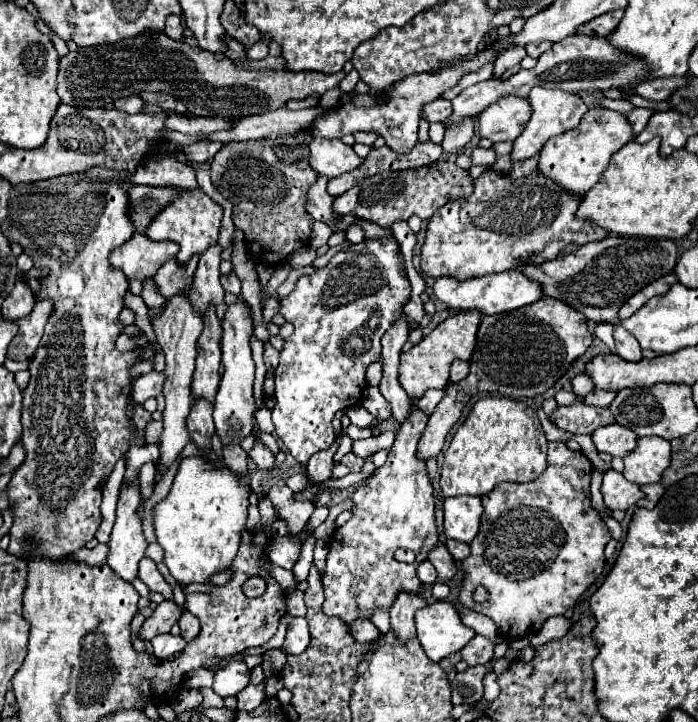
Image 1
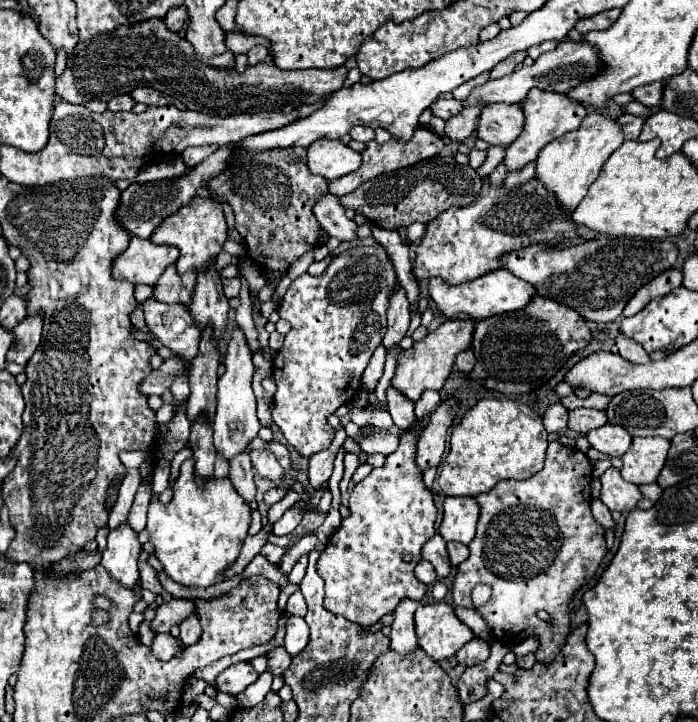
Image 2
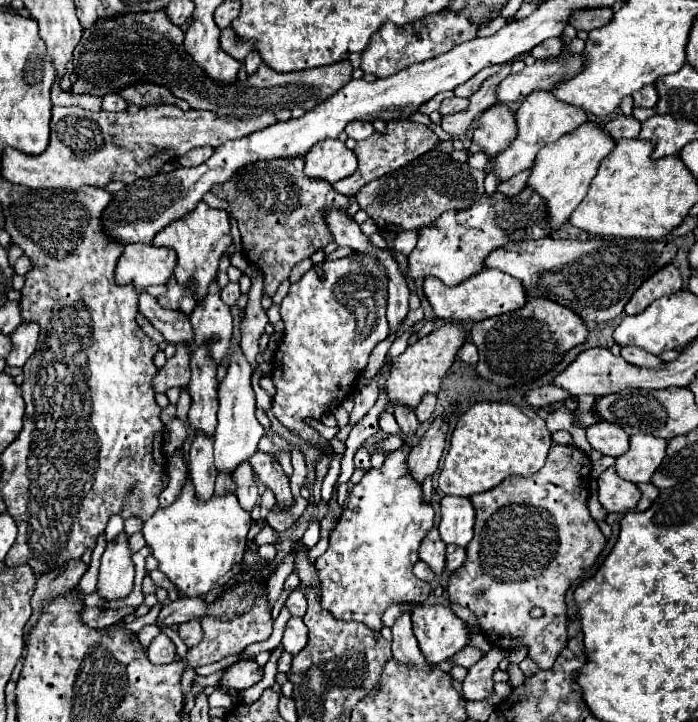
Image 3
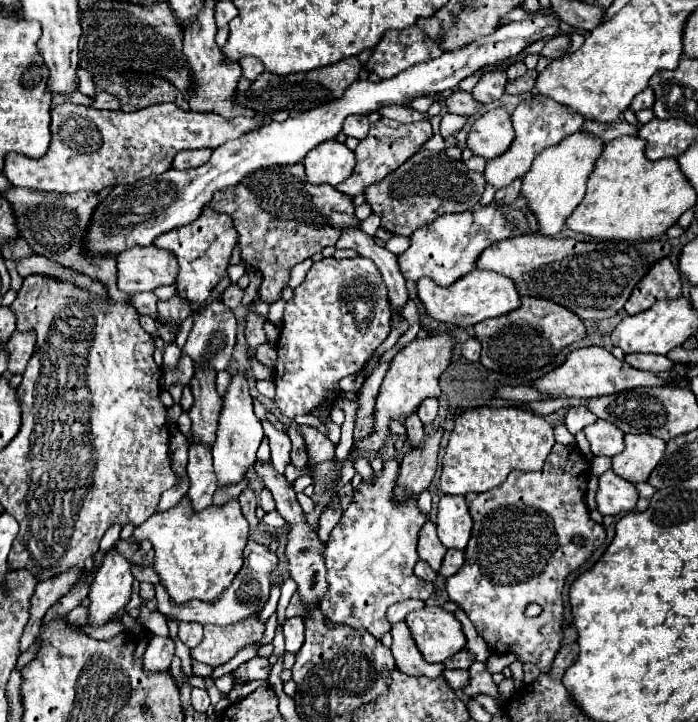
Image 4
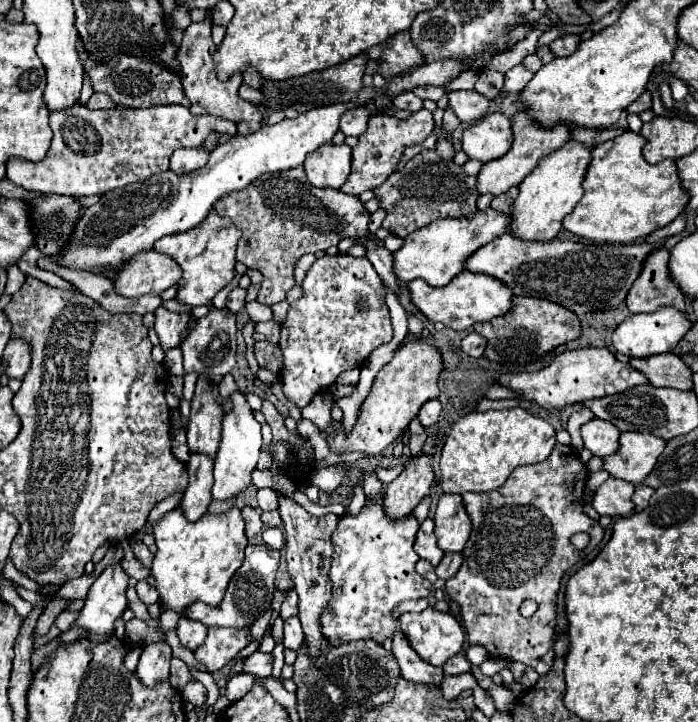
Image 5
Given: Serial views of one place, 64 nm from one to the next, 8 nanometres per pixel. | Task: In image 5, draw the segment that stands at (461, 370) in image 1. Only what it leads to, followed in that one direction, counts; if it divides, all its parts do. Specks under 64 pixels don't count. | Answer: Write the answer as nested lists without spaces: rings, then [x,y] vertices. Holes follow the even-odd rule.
[[[472,332],[468,334],[464,340],[462,340],[462,350],[474,358],[482,356],[484,354],[484,348],[486,348],[486,338],[480,336],[478,332]]]

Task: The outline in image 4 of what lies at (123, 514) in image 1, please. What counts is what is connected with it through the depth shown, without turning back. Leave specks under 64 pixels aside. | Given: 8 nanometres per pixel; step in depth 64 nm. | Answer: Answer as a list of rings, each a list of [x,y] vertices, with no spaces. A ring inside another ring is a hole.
[[[110,550],[104,556],[104,564],[94,576],[94,582],[90,586],[90,594],[88,594],[90,626],[108,624],[114,618],[114,614],[130,602],[132,582],[134,576],[130,572],[130,560]]]

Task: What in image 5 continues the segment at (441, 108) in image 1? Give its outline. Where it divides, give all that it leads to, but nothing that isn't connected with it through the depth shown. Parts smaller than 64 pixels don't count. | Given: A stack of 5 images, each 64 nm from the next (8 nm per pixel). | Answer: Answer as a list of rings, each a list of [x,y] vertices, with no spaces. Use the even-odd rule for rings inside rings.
[[[458,90],[448,94],[448,102],[462,124],[474,124],[490,110],[490,100],[474,90]]]

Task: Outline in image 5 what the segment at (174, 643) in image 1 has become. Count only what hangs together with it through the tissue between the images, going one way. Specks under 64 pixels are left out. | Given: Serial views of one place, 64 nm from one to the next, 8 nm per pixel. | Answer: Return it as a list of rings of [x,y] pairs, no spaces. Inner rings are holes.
[[[166,642],[144,646],[138,668],[136,668],[138,680],[148,688],[154,688],[160,682],[166,682],[170,660],[172,660],[172,650]]]

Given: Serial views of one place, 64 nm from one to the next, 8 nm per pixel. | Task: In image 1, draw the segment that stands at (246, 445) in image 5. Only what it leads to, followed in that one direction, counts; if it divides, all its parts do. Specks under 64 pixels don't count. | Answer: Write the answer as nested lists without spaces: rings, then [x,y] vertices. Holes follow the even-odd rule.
[[[242,298],[236,304],[228,306],[228,312],[222,320],[224,336],[222,336],[222,364],[224,376],[220,380],[220,388],[214,402],[214,426],[216,434],[220,436],[222,446],[240,444],[246,436],[254,432],[254,412],[256,402],[252,396],[252,382],[254,382],[254,360],[250,352],[250,334],[252,334],[252,318],[250,310],[244,306]]]

